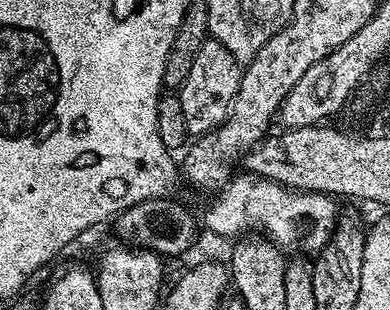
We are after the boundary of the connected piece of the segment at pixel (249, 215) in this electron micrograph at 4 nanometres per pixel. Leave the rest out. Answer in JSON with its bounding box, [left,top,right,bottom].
[200,173,340,253]

